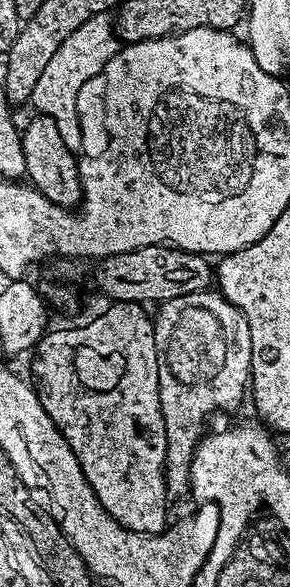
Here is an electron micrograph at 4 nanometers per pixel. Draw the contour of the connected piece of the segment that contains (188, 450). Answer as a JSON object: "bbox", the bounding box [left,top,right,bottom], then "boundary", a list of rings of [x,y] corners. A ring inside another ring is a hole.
{"bbox":[153,289,251,496],"boundary":[[[210,289],[208,291],[196,291],[187,293],[183,297],[175,297],[160,304],[156,308],[153,319],[153,332],[155,333],[155,353],[157,354],[157,368],[159,369],[159,397],[161,398],[161,412],[163,413],[163,425],[167,433],[167,451],[165,457],[165,490],[170,496],[190,494],[189,489],[189,463],[193,460],[193,455],[197,451],[197,445],[206,434],[207,426],[205,422],[212,417],[216,411],[233,411],[241,403],[241,398],[246,398],[251,387],[251,329],[247,325],[247,317],[231,301],[227,301],[221,296],[220,290]]]}

